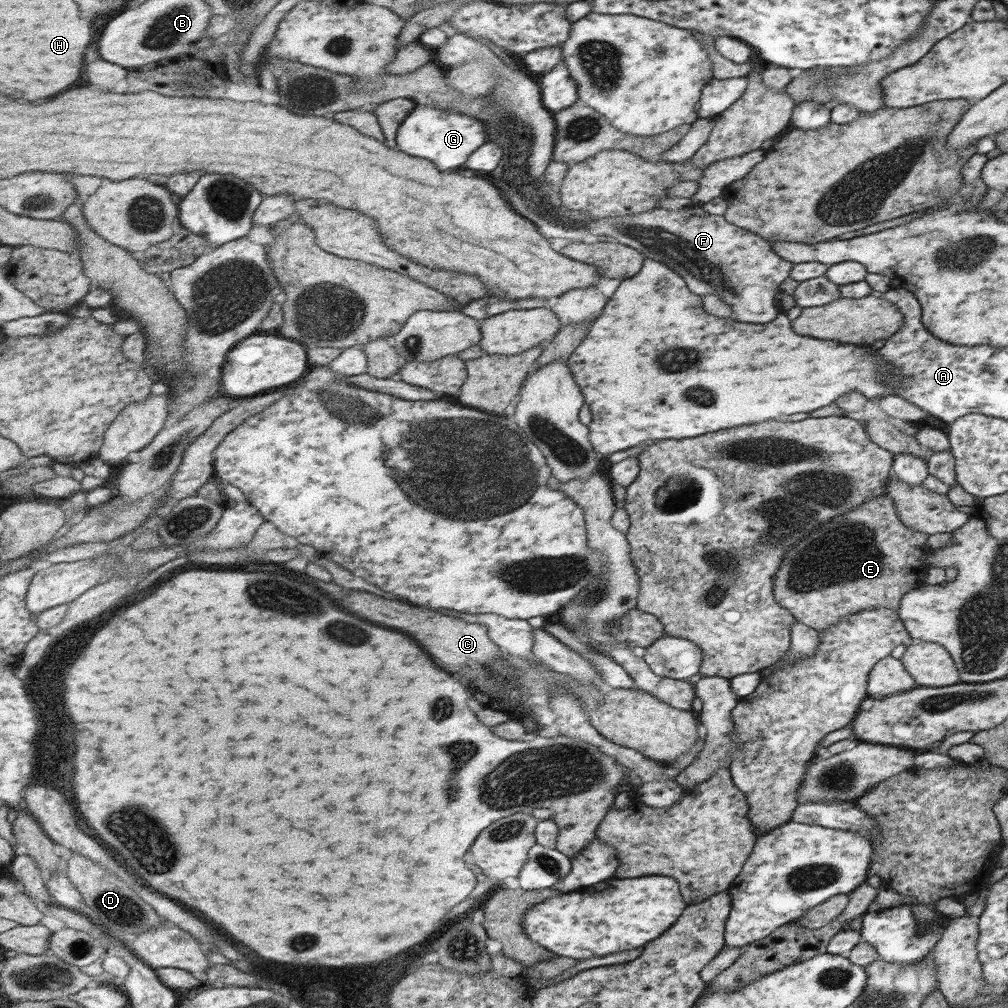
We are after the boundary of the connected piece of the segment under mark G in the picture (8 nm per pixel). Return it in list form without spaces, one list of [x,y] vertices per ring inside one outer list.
[[[417,104],[399,127],[398,146],[400,151],[411,156],[427,158],[437,164],[439,170],[455,170],[463,166],[469,156],[487,142],[487,126],[475,118],[465,118],[453,109],[437,108],[435,104]]]

